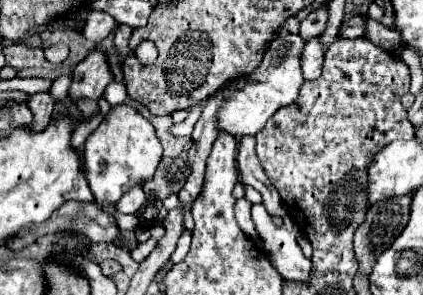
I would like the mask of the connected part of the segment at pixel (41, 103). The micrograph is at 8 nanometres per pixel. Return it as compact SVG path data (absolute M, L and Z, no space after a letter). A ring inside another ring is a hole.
M41 91L41 93L33 93L31 95L31 103L27 103L29 109L33 111L33 123L31 127L33 129L43 129L49 121L51 121L51 115L53 115L53 107L55 107L55 101L51 97L49 91Z

